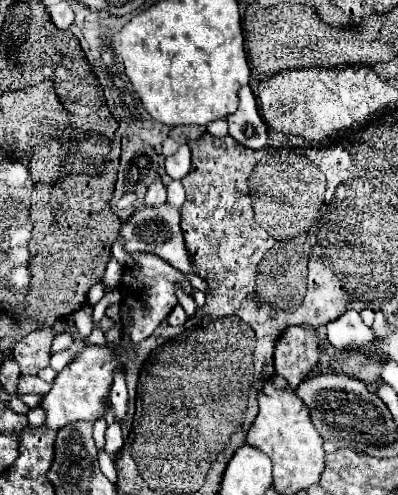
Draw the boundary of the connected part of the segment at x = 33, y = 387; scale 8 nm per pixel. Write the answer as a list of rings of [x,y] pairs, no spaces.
[[[20,376],[18,382],[18,394],[46,394],[50,388],[48,382],[40,380],[38,376]]]

